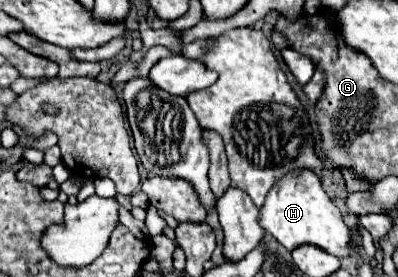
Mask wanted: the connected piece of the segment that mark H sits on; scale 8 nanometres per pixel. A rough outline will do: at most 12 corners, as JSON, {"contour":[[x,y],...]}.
{"contour":[[313,171],[281,179],[261,225],[285,249],[351,255],[351,229]]}

